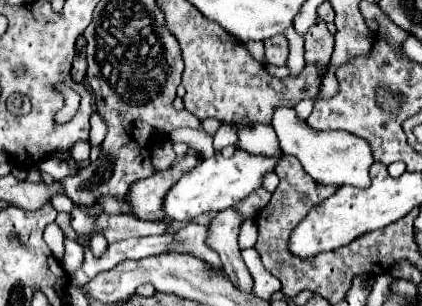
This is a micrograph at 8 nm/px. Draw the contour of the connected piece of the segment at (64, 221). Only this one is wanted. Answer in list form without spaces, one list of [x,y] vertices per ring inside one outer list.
[[[58,213],[56,223],[60,225],[60,229],[64,231],[64,235],[66,235],[68,239],[74,239],[74,241],[80,243],[80,237],[74,233],[74,229],[72,229],[72,225],[70,225],[70,215],[68,215],[68,213]]]

